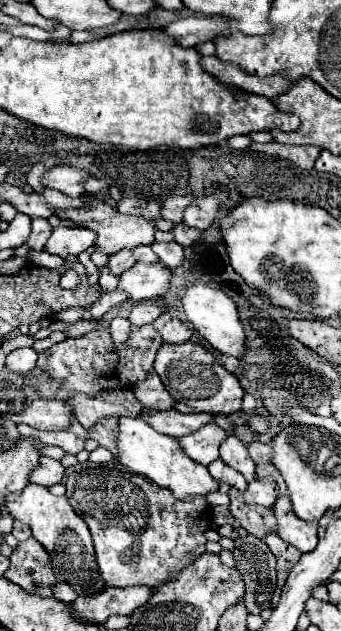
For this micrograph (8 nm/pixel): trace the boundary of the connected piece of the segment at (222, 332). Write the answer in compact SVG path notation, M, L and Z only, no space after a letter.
M194 283L192 287L188 287L184 291L184 295L180 297L182 301L182 307L184 307L184 313L188 317L188 321L192 323L192 327L220 353L224 355L230 355L230 357L236 357L236 359L242 359L244 357L244 349L246 349L246 335L244 335L244 327L240 323L240 315L238 315L238 309L234 305L234 301L224 293L224 291L218 291L218 289L210 289L210 287L204 287L204 285L198 285Z

